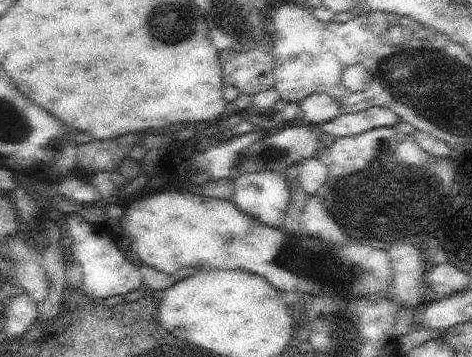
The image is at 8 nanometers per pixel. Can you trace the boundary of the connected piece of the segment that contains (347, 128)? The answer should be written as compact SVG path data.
M375 106L357 113L340 113L336 118L317 125L326 134L338 137L355 137L380 127L394 127L401 118L389 108Z

